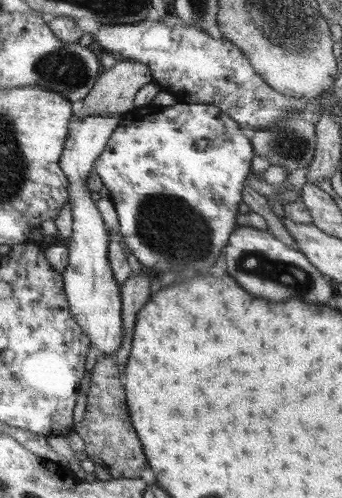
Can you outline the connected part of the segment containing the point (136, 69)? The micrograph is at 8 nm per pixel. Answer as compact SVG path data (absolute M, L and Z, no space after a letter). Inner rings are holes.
M118 59L117 63L99 77L91 95L83 99L83 107L75 113L79 118L89 114L124 114L134 109L136 92L154 81L147 65Z

